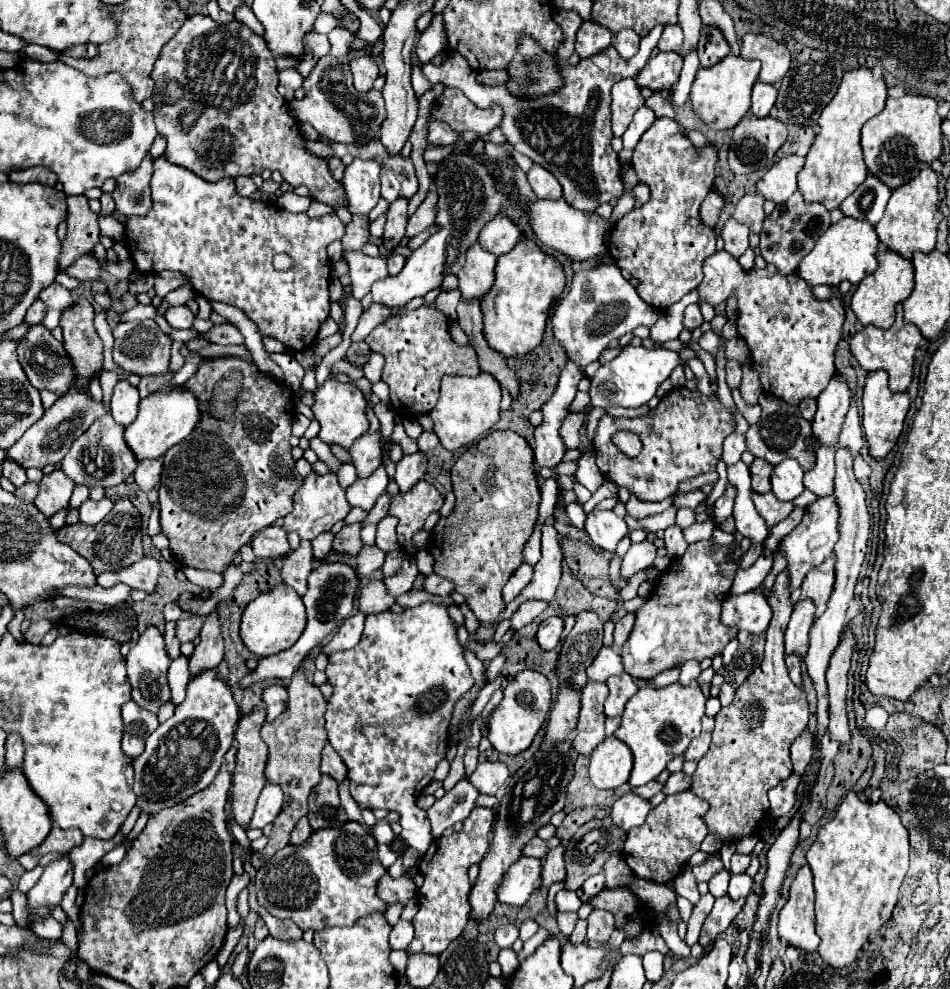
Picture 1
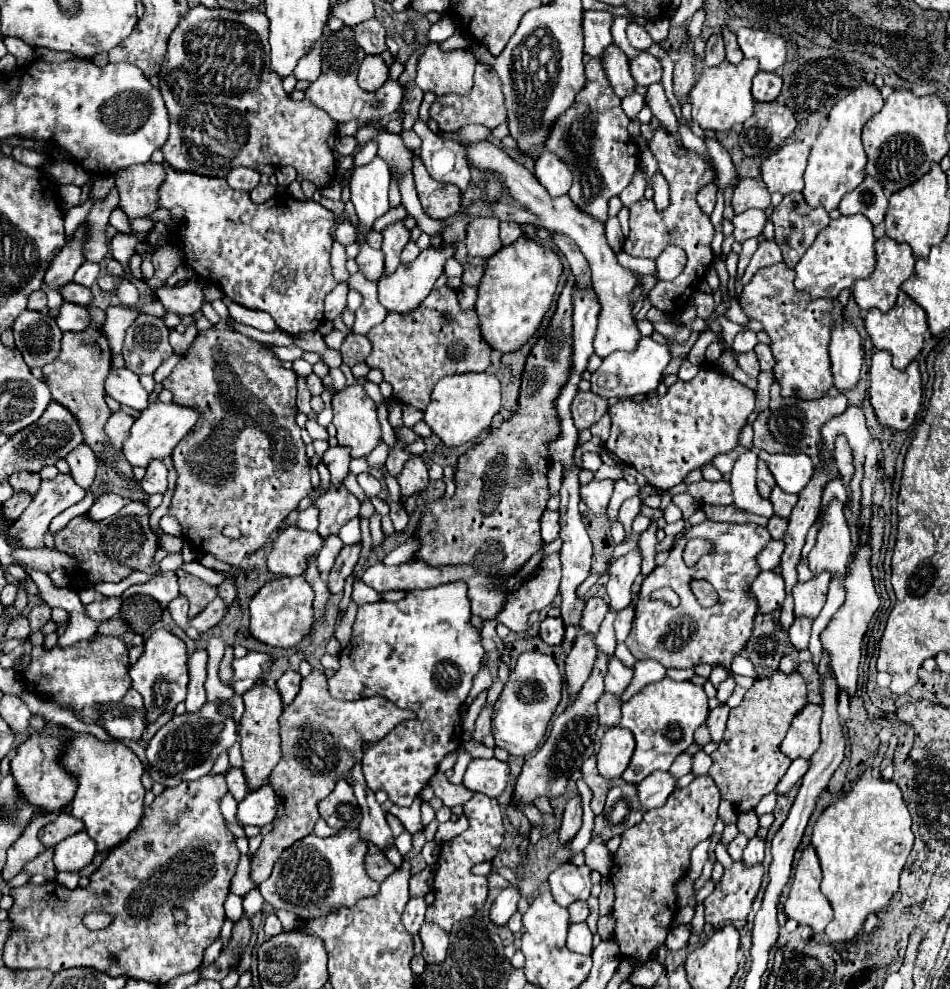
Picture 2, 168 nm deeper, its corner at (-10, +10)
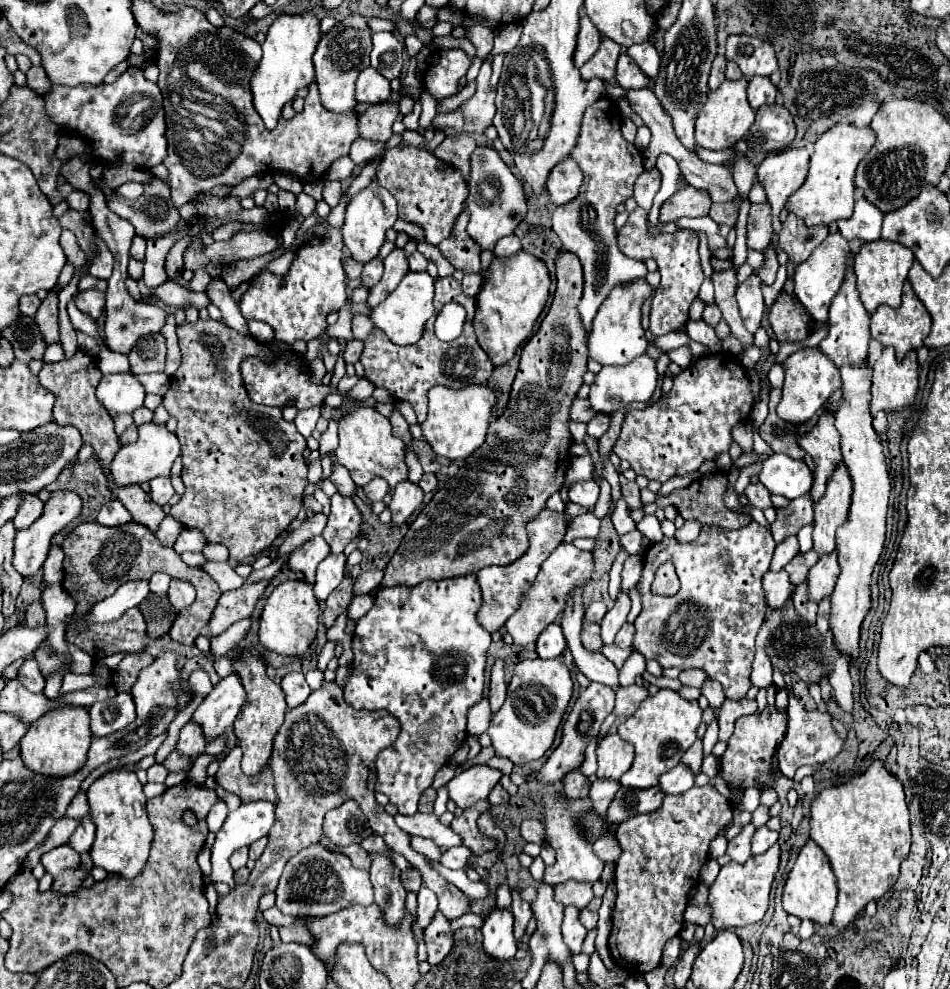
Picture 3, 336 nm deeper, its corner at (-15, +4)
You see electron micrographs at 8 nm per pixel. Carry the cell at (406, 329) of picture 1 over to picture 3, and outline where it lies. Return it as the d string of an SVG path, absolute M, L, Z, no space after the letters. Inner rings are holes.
M437 277L435 279L435 313L441 311L441 307L449 301L455 301L465 307L467 319L461 337L457 337L451 343L443 343L433 333L433 321L435 315L427 321L425 333L419 339L417 345L399 347L393 345L383 331L373 329L373 333L365 339L365 347L361 353L361 363L365 365L365 377L375 385L387 389L397 401L409 401L417 413L417 423L423 423L427 417L427 391L435 385L445 385L451 389L463 389L467 385L481 385L489 379L493 371L493 363L487 359L485 351L477 345L475 331L473 331L473 315L475 315L475 299L463 293L461 283L455 277Z

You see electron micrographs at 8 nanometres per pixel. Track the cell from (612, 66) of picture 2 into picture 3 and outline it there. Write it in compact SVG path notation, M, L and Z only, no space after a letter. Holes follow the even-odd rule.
M601 37L601 45L599 45L597 53L579 69L583 79L599 77L599 79L607 79L607 81L615 83L613 69L615 69L615 59L619 57L619 53L621 53L621 47L615 41Z

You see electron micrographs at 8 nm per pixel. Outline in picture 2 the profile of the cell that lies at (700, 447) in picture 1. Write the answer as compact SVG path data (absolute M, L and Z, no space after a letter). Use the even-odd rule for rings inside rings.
M702 367L700 373L692 381L676 381L664 397L656 395L644 401L620 401L610 407L612 431L604 447L614 453L622 463L636 467L638 473L646 477L646 481L656 489L670 489L686 479L686 475L702 465L710 463L716 455L728 453L736 447L738 433L746 423L748 415L754 411L754 391L746 385L738 383L732 377L722 375L718 367Z

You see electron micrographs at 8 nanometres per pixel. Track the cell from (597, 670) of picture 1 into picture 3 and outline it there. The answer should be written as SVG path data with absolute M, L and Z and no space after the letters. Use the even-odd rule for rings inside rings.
M591 683L575 701L571 713L565 719L563 725L563 739L559 743L559 747L549 755L549 759L545 761L545 765L541 767L537 781L541 785L553 785L557 781L561 781L569 771L573 771L575 767L579 767L585 759L585 747L591 741L591 737L599 735L599 727L603 723L603 719L613 711L615 707L615 691L603 683Z

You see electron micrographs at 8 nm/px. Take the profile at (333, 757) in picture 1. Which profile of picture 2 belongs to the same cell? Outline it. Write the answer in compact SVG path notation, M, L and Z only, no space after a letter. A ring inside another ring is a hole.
M360 763L350 769L350 779L352 779L352 789L354 789L354 795L358 799L358 805L362 809L362 823L360 823L362 837L366 837L376 847L384 849L388 843L392 843L394 837L392 837L392 831L386 823L382 805L376 801L374 791L366 785Z

